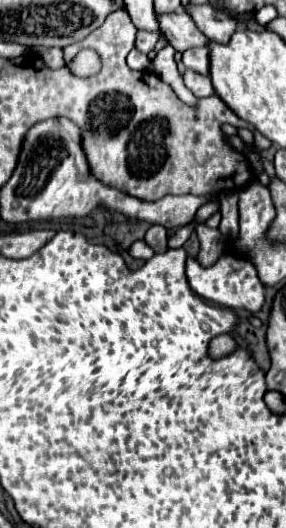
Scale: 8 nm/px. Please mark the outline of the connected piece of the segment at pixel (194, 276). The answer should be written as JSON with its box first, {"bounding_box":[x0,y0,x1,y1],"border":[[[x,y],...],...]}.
{"bounding_box":[186,253,264,313],"border":[[[224,253],[214,265],[202,267],[194,257],[186,259],[186,277],[188,285],[196,295],[200,295],[206,301],[218,303],[222,307],[230,309],[246,309],[250,313],[260,311],[264,305],[264,285],[256,273],[256,267],[250,259],[244,259],[234,253]]]}

